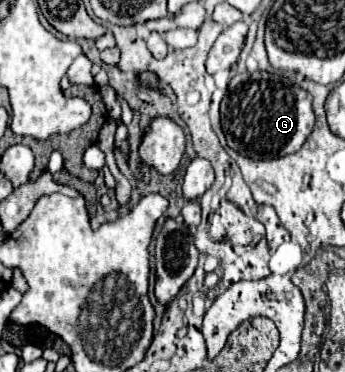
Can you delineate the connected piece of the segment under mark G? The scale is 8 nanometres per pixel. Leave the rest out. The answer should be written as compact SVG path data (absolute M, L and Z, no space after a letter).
M268 72L236 74L228 84L220 114L228 148L252 160L272 160L298 152L314 128L312 96L288 78Z

